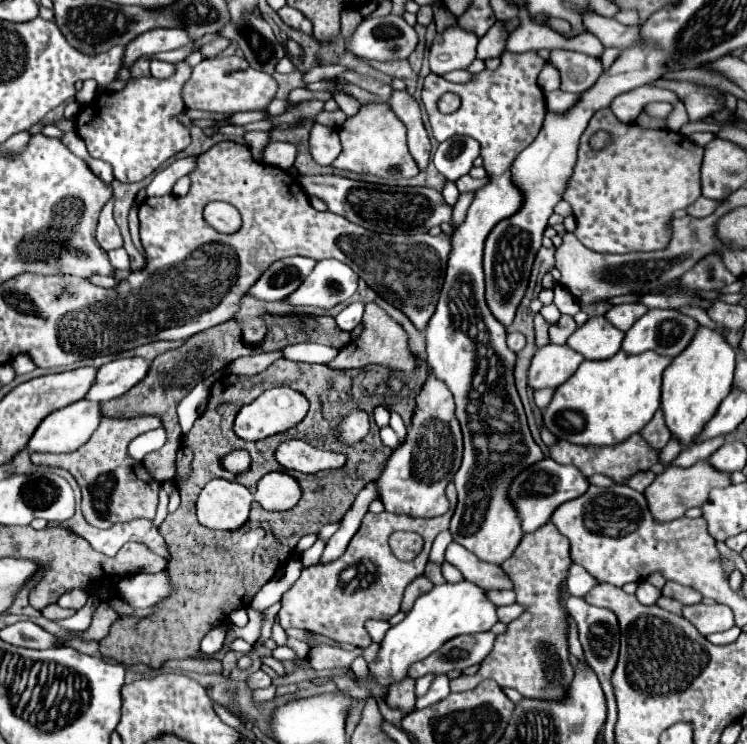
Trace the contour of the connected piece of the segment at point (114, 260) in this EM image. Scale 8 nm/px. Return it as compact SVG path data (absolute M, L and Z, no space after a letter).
M115 249L109 251L109 261L115 269L129 269L129 257L125 253L125 249Z

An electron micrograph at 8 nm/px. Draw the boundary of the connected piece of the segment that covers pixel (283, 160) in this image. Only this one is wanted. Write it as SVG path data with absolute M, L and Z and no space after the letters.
M271 143L269 149L265 149L263 153L263 163L279 167L279 169L287 169L287 165L293 165L293 157L295 157L295 145Z

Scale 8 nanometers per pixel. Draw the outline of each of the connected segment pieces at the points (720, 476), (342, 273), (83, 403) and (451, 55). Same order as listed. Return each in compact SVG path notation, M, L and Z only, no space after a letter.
M697 461L691 467L667 467L663 473L655 477L655 481L645 489L645 497L649 509L657 521L671 521L683 517L687 509L701 507L707 501L707 495L715 487L727 487L731 483L731 475L717 471L709 461Z
M325 259L317 263L317 269L303 281L297 293L285 299L291 305L315 305L333 307L337 303L349 301L357 291L359 275L345 263L337 259Z
M81 399L75 401L63 409L53 411L49 417L45 417L41 421L41 425L37 427L37 431L33 433L33 437L27 443L27 449L39 451L39 453L69 453L73 449L79 449L97 429L101 419L101 403L97 401L89 401L89 399Z
M457 23L435 35L429 49L429 65L435 75L443 75L455 69L467 69L475 59L475 47L479 37L473 31L465 31Z

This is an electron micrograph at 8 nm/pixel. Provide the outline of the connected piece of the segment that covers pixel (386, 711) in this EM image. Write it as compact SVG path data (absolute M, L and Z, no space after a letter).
M383 701L383 703L377 703L377 707L379 707L379 711L381 711L383 719L393 721L397 727L401 727L401 725L399 725L399 723L401 723L401 709L391 709L385 701Z

